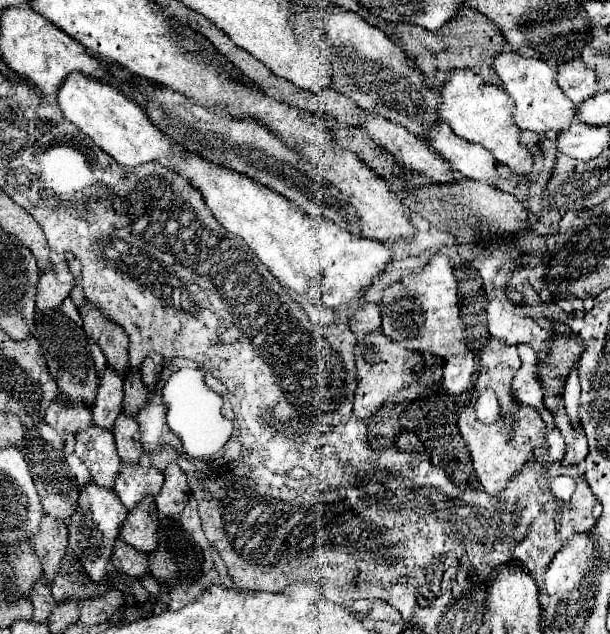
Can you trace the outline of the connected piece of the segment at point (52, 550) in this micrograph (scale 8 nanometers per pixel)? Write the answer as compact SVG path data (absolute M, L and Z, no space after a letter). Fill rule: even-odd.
M48 514L42 516L42 524L38 528L38 536L34 536L34 550L42 560L42 576L46 586L52 584L54 576L60 570L60 562L68 550L70 532L62 520L56 520Z

